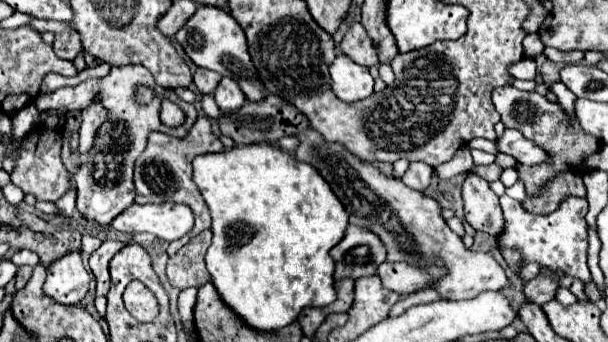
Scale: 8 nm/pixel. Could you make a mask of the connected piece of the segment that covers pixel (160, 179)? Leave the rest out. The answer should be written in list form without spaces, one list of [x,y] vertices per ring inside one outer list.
[[[199,116],[193,124],[193,128],[189,130],[189,136],[183,136],[183,138],[175,138],[175,136],[169,136],[165,132],[151,132],[149,134],[149,140],[147,140],[147,148],[143,150],[143,154],[137,158],[135,162],[135,202],[137,204],[149,204],[149,202],[155,202],[155,204],[161,204],[161,202],[179,202],[179,204],[185,204],[193,210],[193,216],[195,216],[195,226],[193,230],[183,236],[181,240],[175,240],[169,244],[167,248],[167,254],[173,256],[181,246],[185,246],[193,236],[197,236],[199,232],[207,230],[211,226],[211,216],[209,216],[209,210],[205,206],[205,202],[201,200],[201,194],[195,186],[195,182],[191,180],[191,160],[197,156],[197,154],[203,154],[203,152],[221,152],[223,150],[223,144],[217,140],[217,136],[211,132],[211,122],[209,118],[205,116]]]

